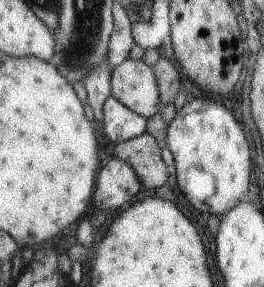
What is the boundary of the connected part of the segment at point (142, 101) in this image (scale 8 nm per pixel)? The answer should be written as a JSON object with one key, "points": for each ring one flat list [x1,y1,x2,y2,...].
{"points":[[126,58,122,63,119,63,112,71,109,79,111,95,117,98,119,102,124,104,133,110,134,113,140,114,143,118,153,116,156,112,161,110,161,106,158,105,160,102,160,91,157,89,157,80,154,77,153,68,140,60,132,60]]}

